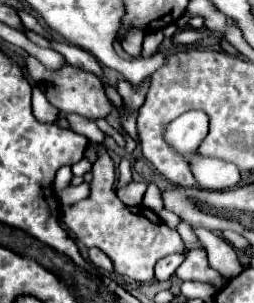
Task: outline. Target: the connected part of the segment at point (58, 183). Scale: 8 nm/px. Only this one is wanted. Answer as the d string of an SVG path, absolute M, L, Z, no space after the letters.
M61 167L61 169L57 171L57 175L55 175L55 181L53 181L55 191L63 191L65 187L69 187L69 185L71 185L71 179L73 179L71 167Z

